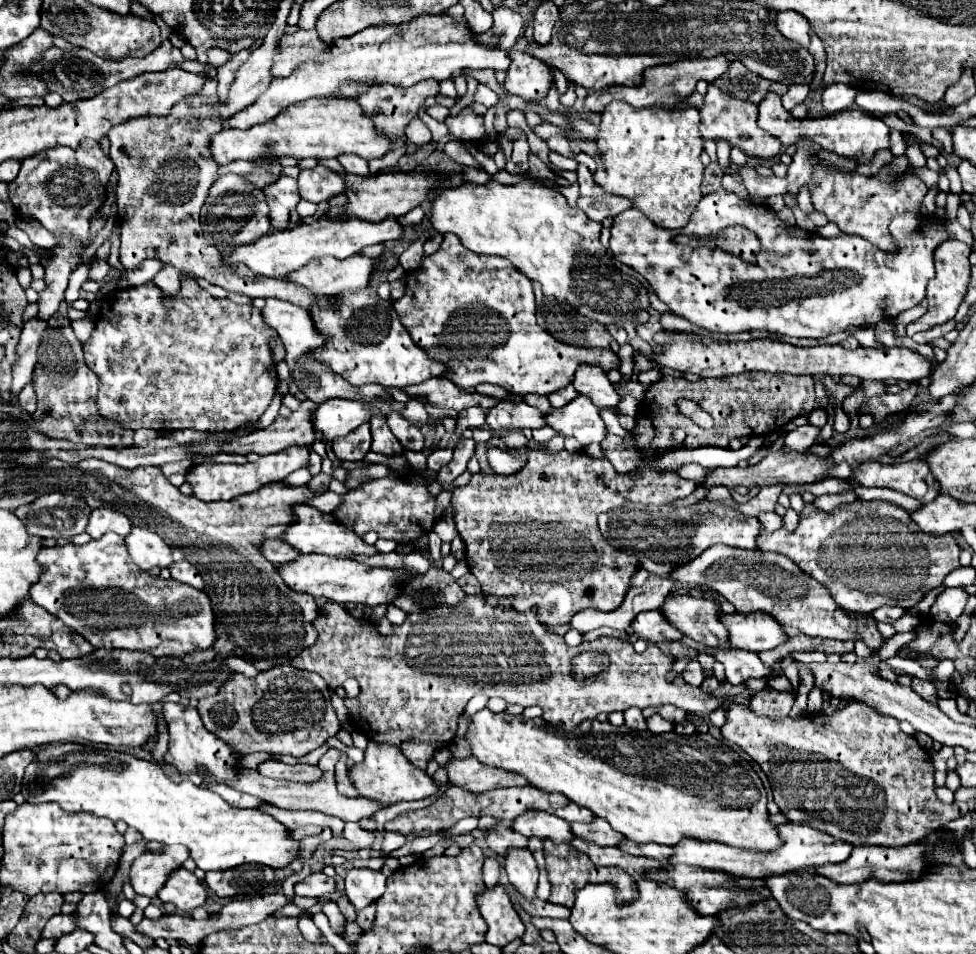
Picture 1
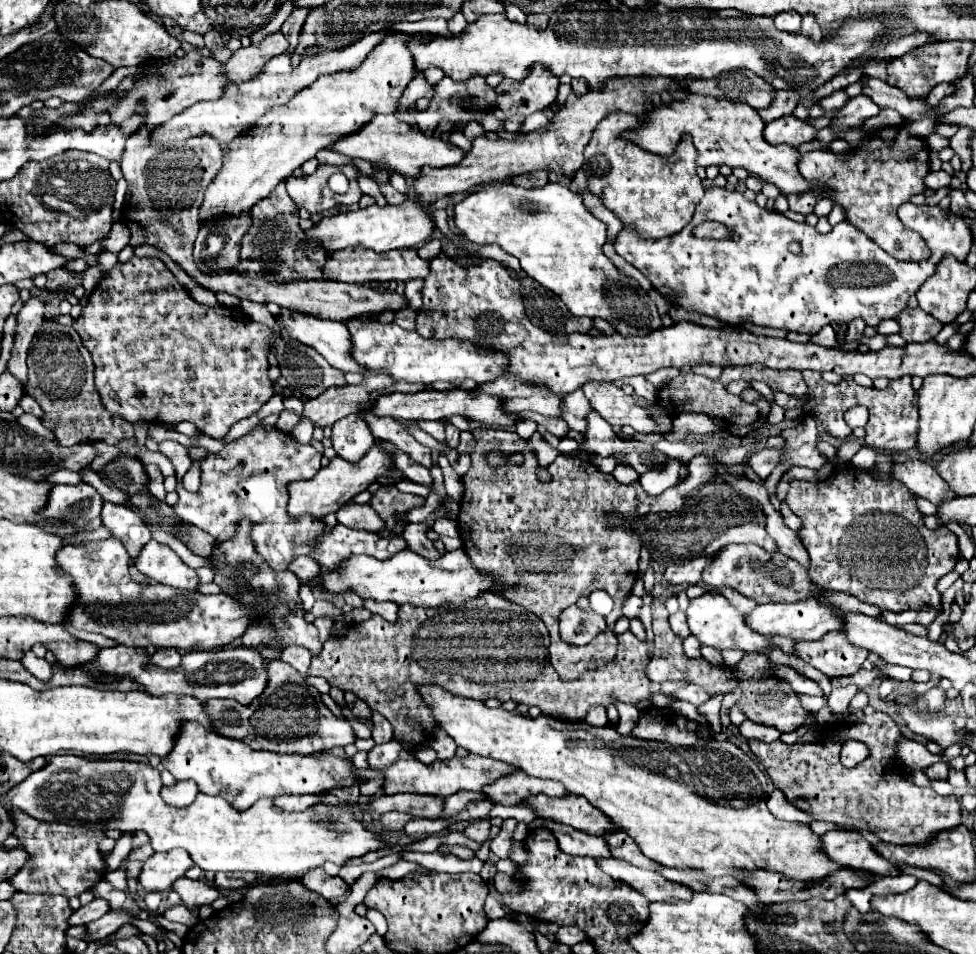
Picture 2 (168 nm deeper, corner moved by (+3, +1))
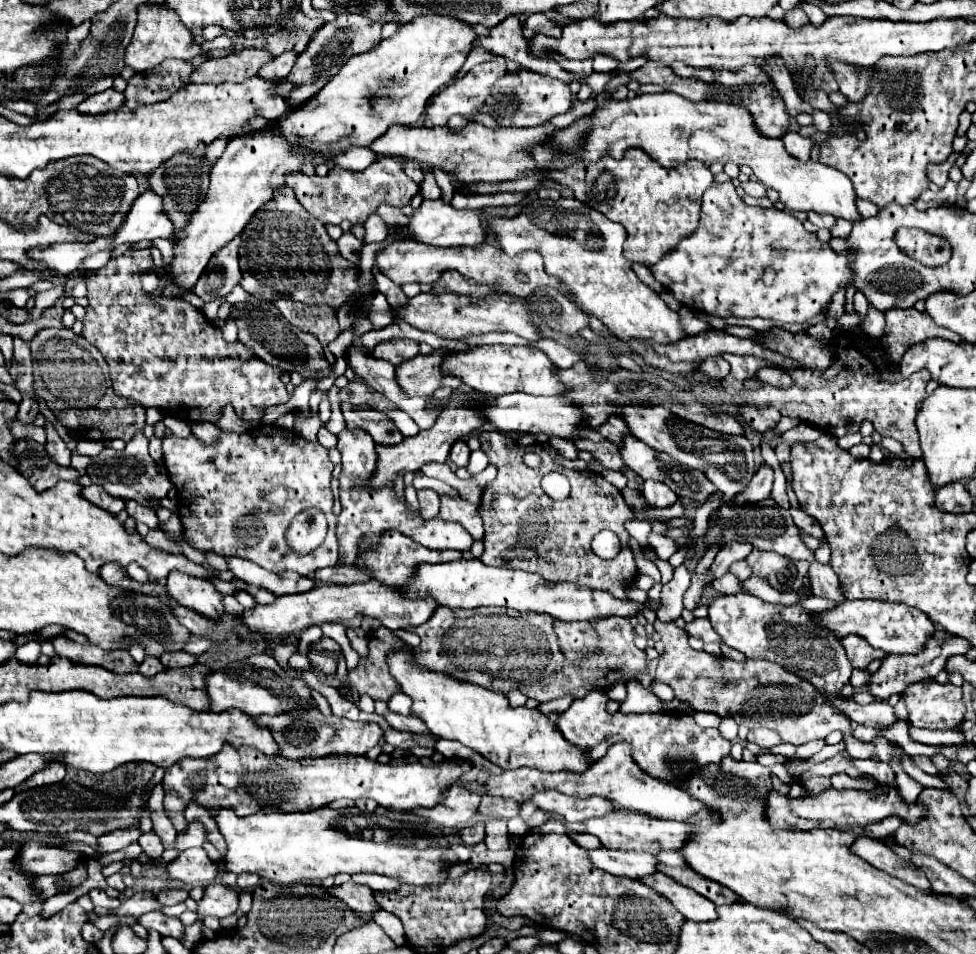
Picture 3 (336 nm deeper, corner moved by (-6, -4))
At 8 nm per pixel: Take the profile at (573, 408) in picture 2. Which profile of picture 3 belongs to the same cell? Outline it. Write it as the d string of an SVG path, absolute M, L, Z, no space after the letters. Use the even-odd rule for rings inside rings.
M611 417L607 423L603 423L599 429L597 429L603 437L607 437L609 441L615 441L617 445L623 445L623 433L631 433L629 429L627 429L627 423L623 421L623 419L619 419L619 417Z

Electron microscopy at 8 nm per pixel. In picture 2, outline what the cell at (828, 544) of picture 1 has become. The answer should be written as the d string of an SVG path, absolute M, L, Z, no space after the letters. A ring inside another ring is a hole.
M860 468L834 470L822 482L792 480L786 502L790 510L802 520L798 536L810 556L810 578L820 588L832 592L846 592L862 602L878 604L882 610L892 612L920 610L926 604L934 604L940 608L940 594L936 590L936 582L944 574L952 572L954 564L958 562L958 542L946 526L938 530L928 530L924 526L920 510L914 502L914 494L908 492L902 482L892 480L890 484L880 484L866 470Z

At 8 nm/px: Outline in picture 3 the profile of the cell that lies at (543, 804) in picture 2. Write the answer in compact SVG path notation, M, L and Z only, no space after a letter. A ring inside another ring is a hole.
M613 811L605 817L595 817L585 823L589 827L589 833L597 835L603 843L603 847L609 849L623 849L623 851L647 851L647 853L659 853L659 851L677 851L683 847L683 841L691 835L691 827L679 821L661 821L643 817L643 813L627 813L627 811Z

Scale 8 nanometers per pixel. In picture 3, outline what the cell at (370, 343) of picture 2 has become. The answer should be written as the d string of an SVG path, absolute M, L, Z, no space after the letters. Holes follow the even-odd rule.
M481 345L469 353L449 355L443 363L443 371L461 377L469 389L491 395L515 391L529 395L563 395L567 391L567 387L559 381L557 365L533 345Z

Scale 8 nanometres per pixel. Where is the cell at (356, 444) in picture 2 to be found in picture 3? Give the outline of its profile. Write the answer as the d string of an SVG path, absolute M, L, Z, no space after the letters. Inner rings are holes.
M345 429L337 435L337 449L341 453L341 475L339 475L339 489L341 489L341 513L337 517L337 539L339 539L339 559L345 565L353 565L355 557L359 557L359 541L367 537L375 545L379 541L379 533L389 529L397 529L403 535L415 539L417 543L425 545L427 549L457 549L469 551L473 545L473 537L465 531L461 523L443 521L439 517L423 519L419 513L411 511L407 501L395 497L393 485L385 485L383 489L371 489L371 473L377 469L377 453L375 441L371 435L361 429Z

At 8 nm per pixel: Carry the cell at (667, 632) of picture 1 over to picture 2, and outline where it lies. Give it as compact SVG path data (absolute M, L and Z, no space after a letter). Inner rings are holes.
M684 612L670 616L670 626L672 626L672 630L674 630L682 640L690 636L690 630L688 630L688 624L686 624L686 614L684 614Z

